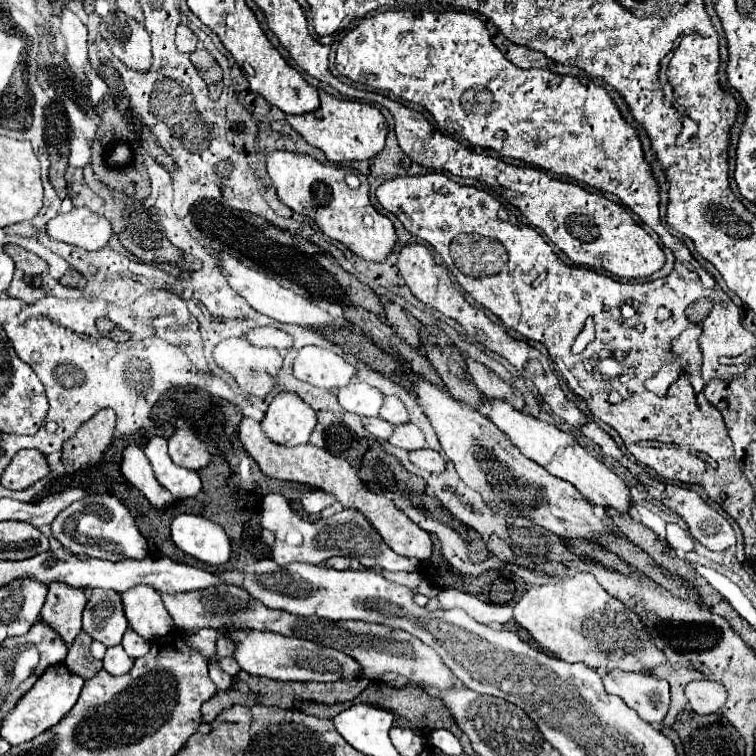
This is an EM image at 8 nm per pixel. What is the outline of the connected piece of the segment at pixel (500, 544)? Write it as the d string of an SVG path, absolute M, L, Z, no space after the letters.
M489 536L489 540L487 540L487 548L489 548L489 552L495 554L499 560L503 560L503 562L515 562L515 554L509 552L507 544L505 544L501 538L497 538L497 536Z

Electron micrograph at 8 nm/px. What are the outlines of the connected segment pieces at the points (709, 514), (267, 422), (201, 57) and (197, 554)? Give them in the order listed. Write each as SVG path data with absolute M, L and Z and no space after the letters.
M665 484L661 498L667 508L677 512L689 526L689 532L695 540L699 540L709 550L725 550L735 544L735 532L731 524L713 510L701 496L689 488Z
M281 390L269 404L261 426L273 442L299 446L309 442L315 422L315 410L309 404L305 404L295 392Z
M199 48L191 54L191 60L193 60L193 66L197 68L199 76L207 82L207 84L215 84L221 80L221 68L217 64L217 60L205 50L205 48Z
M179 514L171 522L171 538L185 554L213 566L225 564L231 556L225 530L197 514Z

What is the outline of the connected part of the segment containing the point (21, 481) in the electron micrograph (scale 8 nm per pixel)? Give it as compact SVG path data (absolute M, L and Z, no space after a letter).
M19 450L7 464L1 476L1 484L9 490L25 490L39 478L47 476L49 466L39 450Z

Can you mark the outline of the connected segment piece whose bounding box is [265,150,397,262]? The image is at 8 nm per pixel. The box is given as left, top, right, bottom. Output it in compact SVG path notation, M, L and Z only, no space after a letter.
M265 150L265 166L281 202L303 216L311 216L325 236L345 244L363 260L381 262L391 254L397 240L395 228L393 222L371 204L365 176L361 176L361 186L353 190L345 182L347 172L351 172L349 168L325 166L315 162L309 154L295 154L289 150Z

